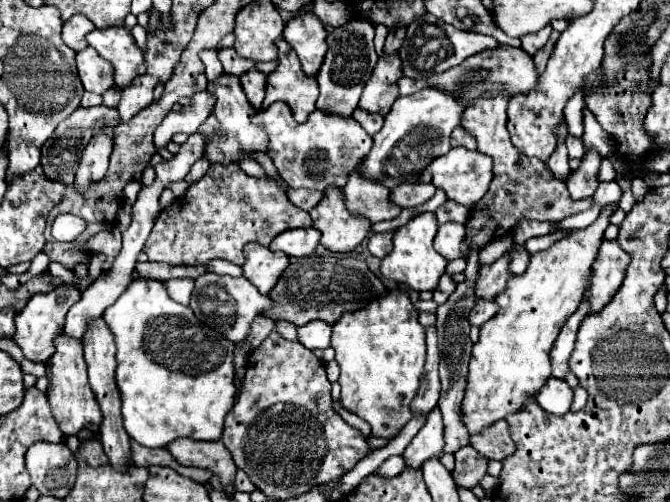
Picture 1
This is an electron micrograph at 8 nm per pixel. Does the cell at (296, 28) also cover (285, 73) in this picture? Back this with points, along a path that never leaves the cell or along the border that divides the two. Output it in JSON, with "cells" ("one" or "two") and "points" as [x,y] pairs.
{"cells":"two","points":[[282,38],[292,47],[294,54],[297,54],[297,57],[301,62],[303,71],[307,75],[316,76]]}

